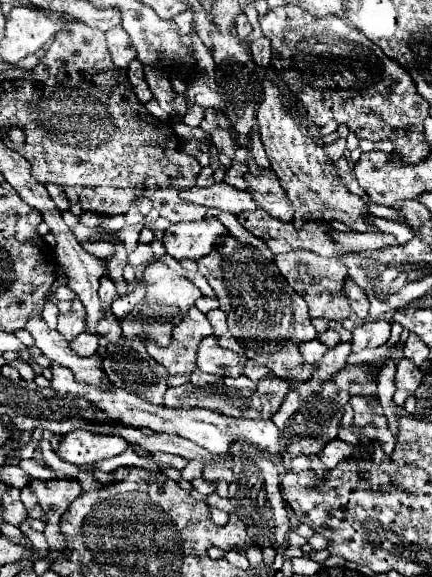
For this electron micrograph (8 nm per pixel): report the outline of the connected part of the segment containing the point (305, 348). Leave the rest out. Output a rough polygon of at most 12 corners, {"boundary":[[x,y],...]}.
{"boundary":[[317,338],[299,344],[303,360],[319,362],[327,346]]}

